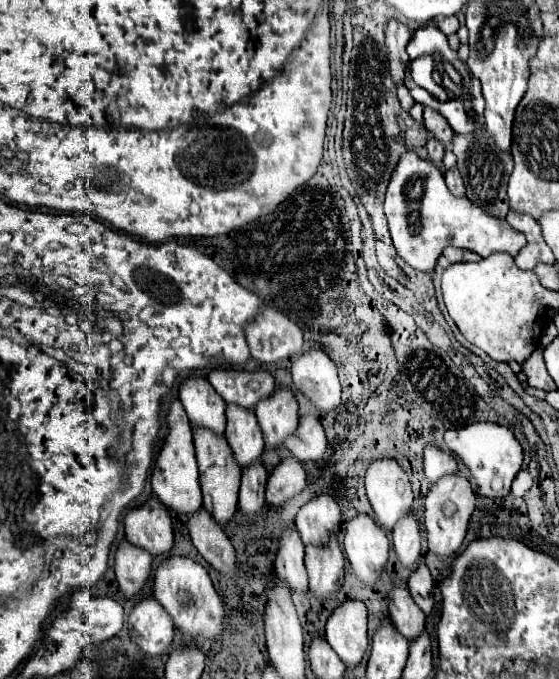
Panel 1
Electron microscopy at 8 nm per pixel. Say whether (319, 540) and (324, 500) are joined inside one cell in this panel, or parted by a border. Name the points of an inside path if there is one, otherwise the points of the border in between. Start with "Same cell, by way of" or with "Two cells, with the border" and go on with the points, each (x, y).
Same cell, by way of (322, 521)

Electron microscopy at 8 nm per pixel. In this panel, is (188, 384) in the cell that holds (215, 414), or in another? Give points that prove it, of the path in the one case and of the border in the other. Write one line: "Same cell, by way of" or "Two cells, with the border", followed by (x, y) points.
Same cell, by way of (209, 411)

